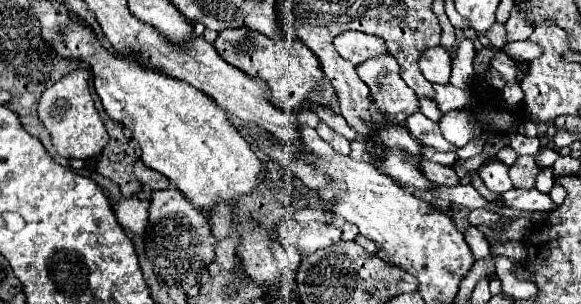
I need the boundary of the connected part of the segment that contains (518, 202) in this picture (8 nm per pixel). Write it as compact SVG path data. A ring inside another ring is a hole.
M511 189L507 193L501 193L485 209L499 213L501 207L515 209L515 211L551 211L551 209L557 209L553 205L551 197L545 193L539 193L537 189Z

